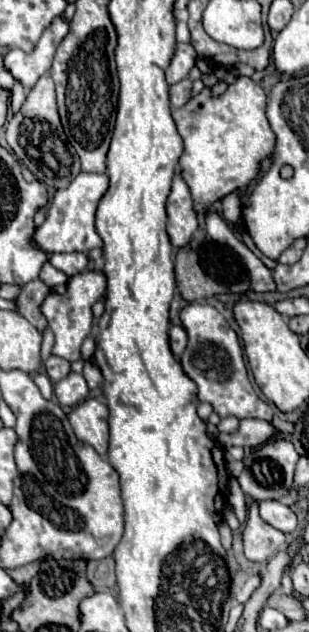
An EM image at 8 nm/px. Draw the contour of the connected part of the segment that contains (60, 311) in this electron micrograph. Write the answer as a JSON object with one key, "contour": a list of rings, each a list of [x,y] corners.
{"contour":[[[84,271],[78,273],[74,277],[70,277],[68,285],[66,285],[66,293],[58,295],[58,293],[50,293],[44,303],[40,305],[40,311],[44,313],[48,327],[54,333],[54,347],[52,347],[52,355],[58,355],[66,361],[76,361],[80,359],[80,345],[86,339],[86,335],[90,333],[92,327],[92,305],[104,295],[106,289],[106,279],[102,273],[94,273],[94,271]]]}

